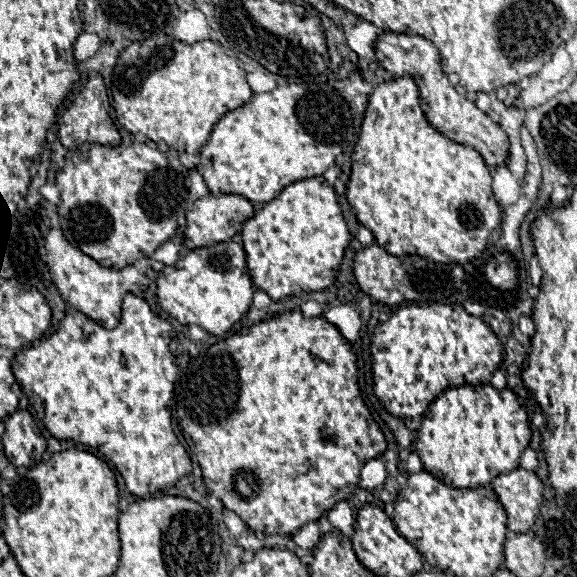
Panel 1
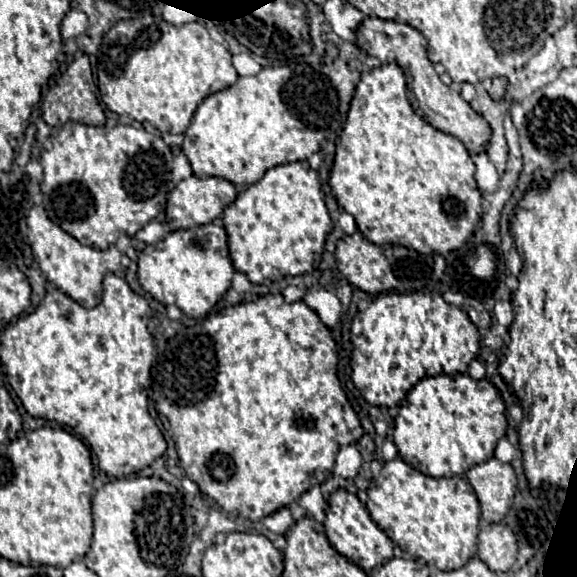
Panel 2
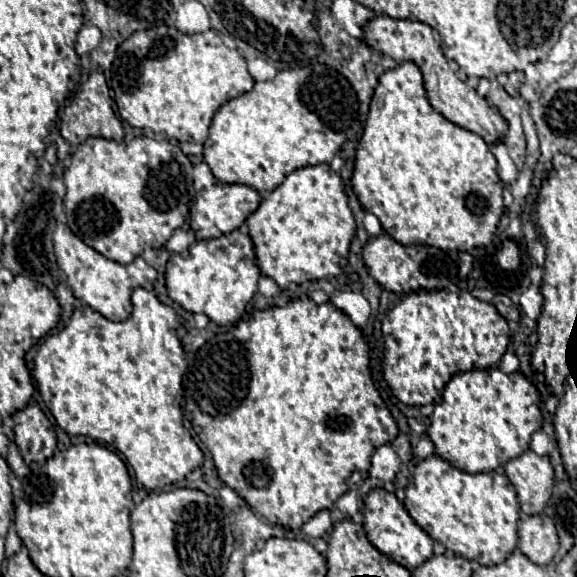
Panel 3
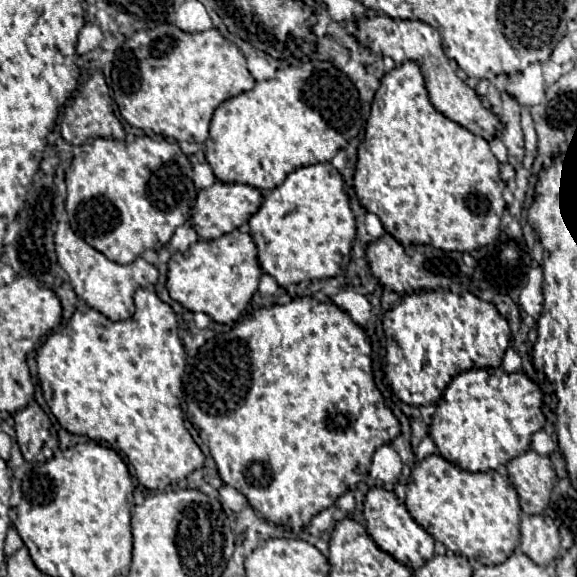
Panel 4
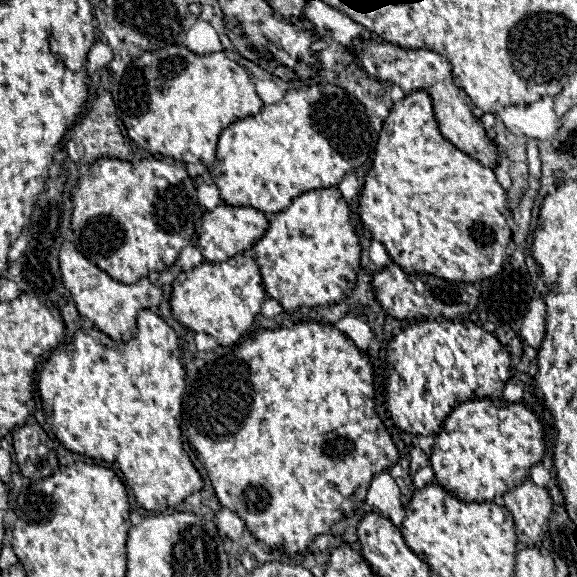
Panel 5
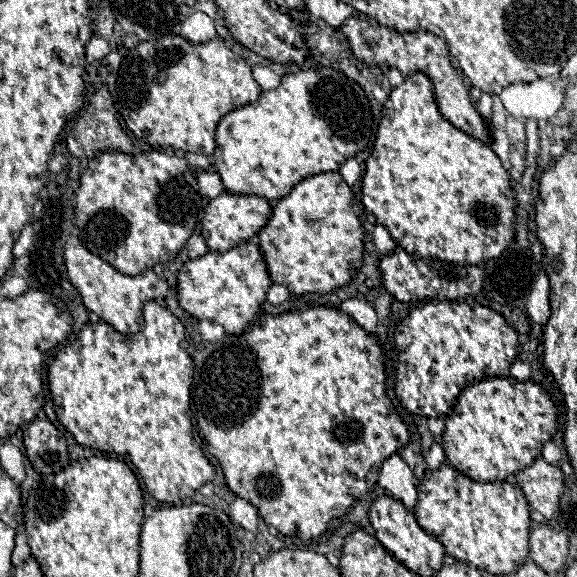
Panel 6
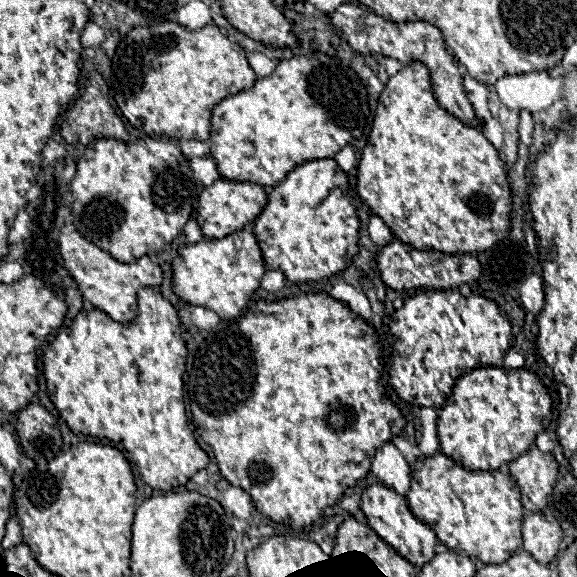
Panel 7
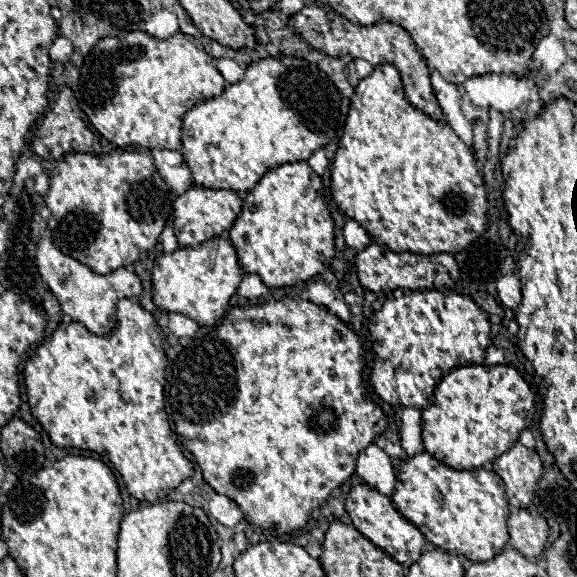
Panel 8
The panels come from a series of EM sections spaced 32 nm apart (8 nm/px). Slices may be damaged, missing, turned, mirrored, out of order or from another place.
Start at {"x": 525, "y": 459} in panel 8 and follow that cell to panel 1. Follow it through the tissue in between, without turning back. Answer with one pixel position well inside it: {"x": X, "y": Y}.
{"x": 521, "y": 491}

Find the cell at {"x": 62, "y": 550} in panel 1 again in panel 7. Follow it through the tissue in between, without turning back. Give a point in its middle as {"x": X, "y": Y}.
{"x": 77, "y": 512}

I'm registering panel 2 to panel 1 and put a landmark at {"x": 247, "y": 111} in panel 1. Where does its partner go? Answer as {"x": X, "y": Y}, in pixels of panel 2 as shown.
{"x": 231, "y": 94}

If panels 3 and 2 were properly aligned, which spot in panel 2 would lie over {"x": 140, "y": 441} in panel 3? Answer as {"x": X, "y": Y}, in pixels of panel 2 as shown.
{"x": 106, "y": 428}

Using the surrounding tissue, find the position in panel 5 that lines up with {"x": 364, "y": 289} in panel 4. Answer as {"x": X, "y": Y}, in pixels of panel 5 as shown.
{"x": 366, "y": 316}

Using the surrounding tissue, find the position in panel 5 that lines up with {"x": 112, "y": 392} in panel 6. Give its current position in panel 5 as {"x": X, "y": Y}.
{"x": 104, "y": 399}

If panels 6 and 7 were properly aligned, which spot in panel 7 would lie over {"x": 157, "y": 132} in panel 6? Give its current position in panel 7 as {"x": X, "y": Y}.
{"x": 151, "y": 119}

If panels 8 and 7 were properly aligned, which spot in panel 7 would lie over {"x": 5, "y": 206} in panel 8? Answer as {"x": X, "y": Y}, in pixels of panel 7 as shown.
{"x": 32, "y": 190}

